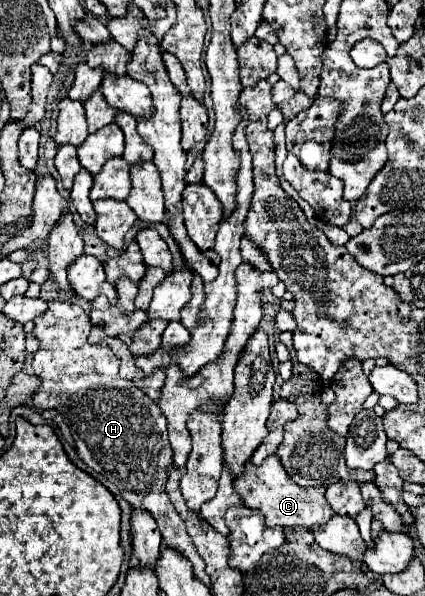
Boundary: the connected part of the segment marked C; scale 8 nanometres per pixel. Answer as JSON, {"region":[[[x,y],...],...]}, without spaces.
{"region":[[[276,455],[268,457],[260,467],[246,463],[246,471],[242,477],[234,479],[236,493],[244,499],[246,507],[262,511],[268,527],[304,527],[304,529],[320,529],[328,519],[332,519],[334,511],[328,507],[324,499],[326,485],[320,487],[300,487],[294,483],[284,471],[280,459]]]}

